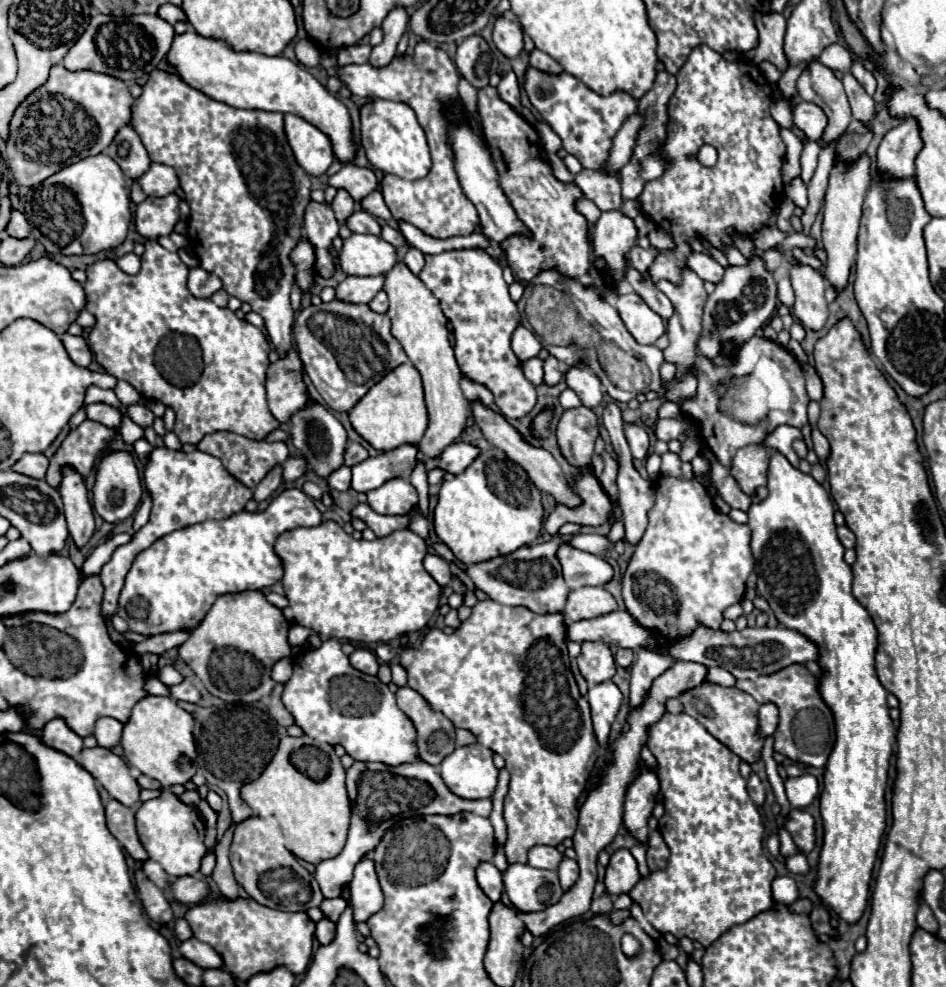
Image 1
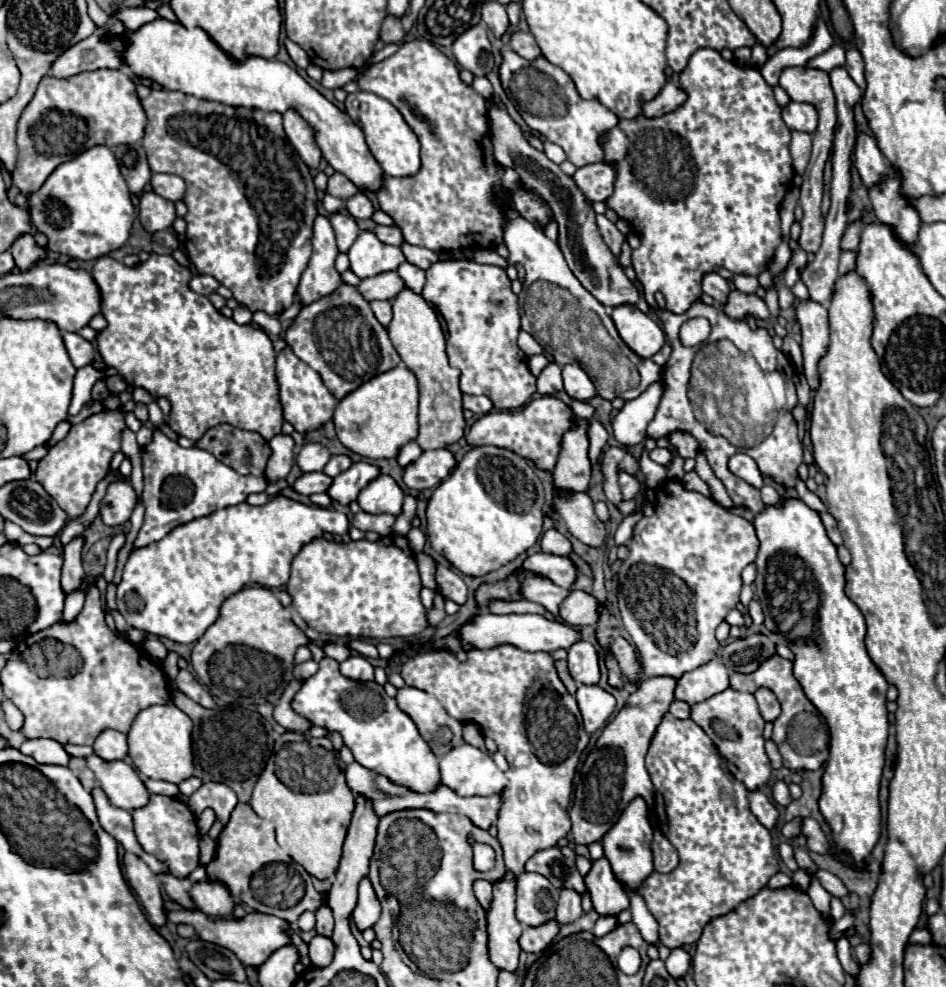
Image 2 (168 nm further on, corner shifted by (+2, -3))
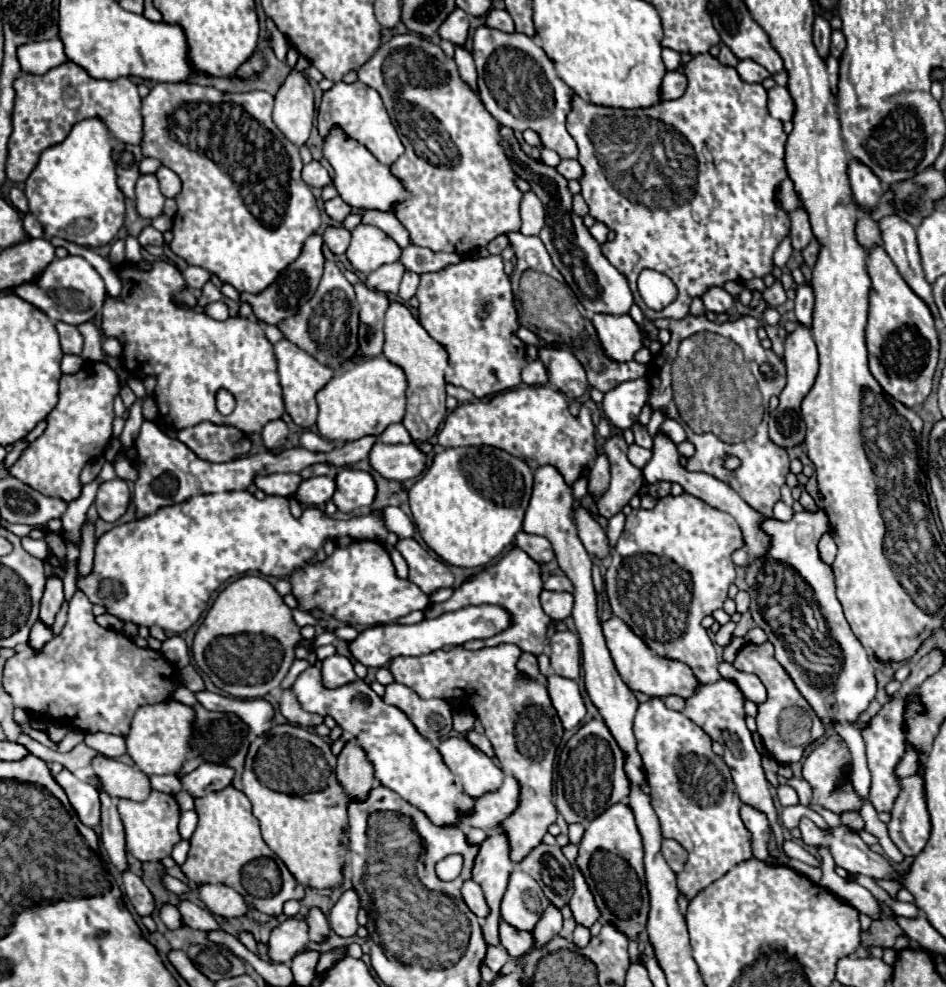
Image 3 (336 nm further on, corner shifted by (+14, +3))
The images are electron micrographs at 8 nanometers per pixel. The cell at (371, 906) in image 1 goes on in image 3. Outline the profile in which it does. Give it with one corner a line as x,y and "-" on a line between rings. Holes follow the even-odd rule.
354,889
344,891
342,897
338,899
338,903
332,907
330,911
330,927
336,935
340,937
352,937
358,931
358,921
356,921
356,913
360,909
360,899
356,895

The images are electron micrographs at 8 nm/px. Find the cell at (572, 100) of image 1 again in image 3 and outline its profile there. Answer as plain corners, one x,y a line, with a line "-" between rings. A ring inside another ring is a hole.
482,25
474,31
474,37
472,37
472,57
478,71
478,95
492,117
496,117
502,125
514,131
524,131
524,129
536,131
540,135
542,145
548,149
554,149
562,159
578,157
576,141
566,131
566,115
570,111
572,89
556,75
552,61
546,57
544,49
532,37
522,33
502,33
498,29
490,29

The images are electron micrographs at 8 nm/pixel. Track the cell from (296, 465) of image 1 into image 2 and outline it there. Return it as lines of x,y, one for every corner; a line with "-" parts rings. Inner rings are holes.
306,443
298,453
296,453
296,465
300,467
302,473
310,471
322,471
324,465
328,463
330,453
326,447
320,443

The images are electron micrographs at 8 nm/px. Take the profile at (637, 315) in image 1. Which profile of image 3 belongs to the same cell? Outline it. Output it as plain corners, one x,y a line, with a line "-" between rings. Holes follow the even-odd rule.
604,315
592,317
592,325
598,335
598,343
604,355
612,361
626,363
634,359
634,353
642,347
642,331
630,315

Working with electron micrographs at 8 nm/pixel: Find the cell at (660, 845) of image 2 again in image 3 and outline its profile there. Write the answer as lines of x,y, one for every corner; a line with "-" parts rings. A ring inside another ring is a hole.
664,839
662,855
664,855
666,863
670,865
670,869
676,871
676,873
680,873
684,869
684,863
688,859
686,849
682,849
682,845
678,841
674,841
674,839

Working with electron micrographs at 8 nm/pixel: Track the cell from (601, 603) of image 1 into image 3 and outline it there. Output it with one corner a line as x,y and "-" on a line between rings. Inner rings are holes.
542,591
540,593
540,603
544,613
552,619
552,621
564,621
566,617
572,615
572,607
574,607
574,597
572,593
564,593
564,591

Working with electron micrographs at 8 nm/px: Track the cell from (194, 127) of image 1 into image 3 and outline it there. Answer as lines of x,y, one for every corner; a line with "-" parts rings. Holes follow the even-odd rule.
158,83
142,99
142,115
144,115
144,141
142,141
142,151
144,151
146,157
160,159
162,165
166,165
168,169
172,169
182,179
182,193
176,197
178,213
176,213
174,225
172,225
174,239
170,243
170,249
178,257
182,257
188,265
204,267
210,273
218,275
222,281
230,283
236,291
248,291
248,293
260,293
262,289
266,289
278,277
278,273
284,267
288,267
292,261
296,261
296,257
302,251
304,241
312,233
316,233
316,229
320,227
320,209
316,205
316,199
314,199
310,187
300,177
302,159
298,155
298,147
294,143
290,143
280,133
280,129
274,125
274,121
272,121
272,105
274,105
274,97
270,93
266,93
266,91
224,93
224,91
218,91
214,87
200,87
200,85
192,85
192,83

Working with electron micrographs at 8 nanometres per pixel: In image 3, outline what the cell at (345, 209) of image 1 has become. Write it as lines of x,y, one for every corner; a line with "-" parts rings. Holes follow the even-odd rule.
328,227
324,233
324,243
334,255
344,255
350,245
350,231
344,227

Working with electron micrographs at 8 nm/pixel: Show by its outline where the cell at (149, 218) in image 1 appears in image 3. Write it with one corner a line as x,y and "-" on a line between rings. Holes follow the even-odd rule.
140,175
136,183
136,205
138,213
146,219
154,219
162,213
164,195
158,187
156,175

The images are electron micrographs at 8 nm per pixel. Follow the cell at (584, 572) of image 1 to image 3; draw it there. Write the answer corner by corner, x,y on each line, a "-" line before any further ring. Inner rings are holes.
514,547
510,549
496,565
480,571
474,575
472,581
462,583
454,595
438,605
428,605
424,609
424,619
434,619
450,611
458,611
468,605
500,605
510,613
510,629
504,629
502,633
490,637
490,639
478,639
478,641
466,641
464,649
482,649
482,647
494,647
500,643
514,643
522,651
532,653
534,657
546,653
546,633
552,625
552,619
542,611
540,607
540,591
542,591
542,579
540,579
540,565
532,561
522,549

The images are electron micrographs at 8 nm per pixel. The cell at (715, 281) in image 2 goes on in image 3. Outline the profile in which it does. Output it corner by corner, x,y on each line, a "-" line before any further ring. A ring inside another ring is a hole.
722,287
710,289
710,291
702,297
702,301
704,301
706,309
712,311
712,313
726,313
726,311
730,311
730,307
734,305
734,299
732,299

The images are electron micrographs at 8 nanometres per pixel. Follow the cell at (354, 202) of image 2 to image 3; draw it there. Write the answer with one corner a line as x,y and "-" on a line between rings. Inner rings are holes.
334,197
334,199
330,199
330,201
324,203
324,211
328,213
330,219
342,223
346,219
346,215
350,213
350,205
346,205
340,197

